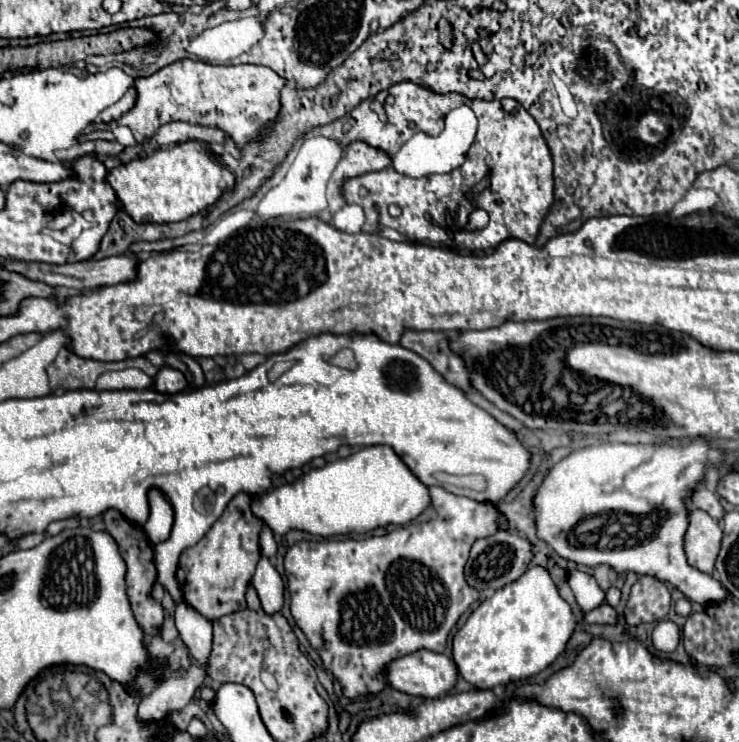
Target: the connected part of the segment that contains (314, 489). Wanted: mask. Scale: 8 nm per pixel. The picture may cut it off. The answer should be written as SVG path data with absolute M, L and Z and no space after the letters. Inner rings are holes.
M366 446L348 458L336 458L322 468L294 478L294 482L272 488L252 498L252 514L274 534L304 530L316 536L366 534L388 524L408 524L432 504L428 488L408 470L390 446Z

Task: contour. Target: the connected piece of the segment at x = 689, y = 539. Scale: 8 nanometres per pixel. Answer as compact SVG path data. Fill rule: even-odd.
M690 510L690 526L684 536L684 550L688 564L700 572L712 574L716 558L720 554L722 530L720 524L704 510Z

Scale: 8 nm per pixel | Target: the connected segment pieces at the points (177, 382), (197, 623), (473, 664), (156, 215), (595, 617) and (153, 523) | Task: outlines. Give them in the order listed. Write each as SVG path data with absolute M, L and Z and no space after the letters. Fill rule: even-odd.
M170 366L160 368L158 374L154 376L154 384L152 384L152 390L160 392L160 394L176 394L176 392L184 392L186 388L188 388L188 382L186 382L184 374Z
M184 600L176 604L174 618L178 634L188 646L190 654L206 664L212 650L212 622L202 614L196 614L196 610L192 610L192 606L188 606Z
M532 566L528 574L520 576L516 582L496 590L492 598L486 598L466 620L466 624L454 634L452 640L452 660L458 668L458 674L478 690L490 690L498 684L516 682L522 678L530 678L550 666L566 648L570 634L576 628L576 620L572 616L570 606L560 598L550 574Z
M188 140L176 144L174 148L156 150L146 158L136 158L128 164L116 166L108 172L106 180L134 222L158 224L180 222L206 210L236 184L234 174L198 140Z
M604 602L596 610L584 614L584 620L588 624L610 624L610 626L614 626L614 624L618 624L618 614L616 614L616 610L612 606L608 606Z
M160 488L148 490L148 506L150 506L150 516L148 516L148 522L144 524L144 530L154 544L160 544L170 538L174 510Z

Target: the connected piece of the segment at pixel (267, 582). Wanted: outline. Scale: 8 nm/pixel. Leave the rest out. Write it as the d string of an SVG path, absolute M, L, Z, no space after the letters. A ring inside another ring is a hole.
M260 558L252 584L260 596L260 602L262 602L262 608L266 614L274 614L282 608L284 582L282 582L280 574L276 572L276 568L270 564L270 560L264 561Z

